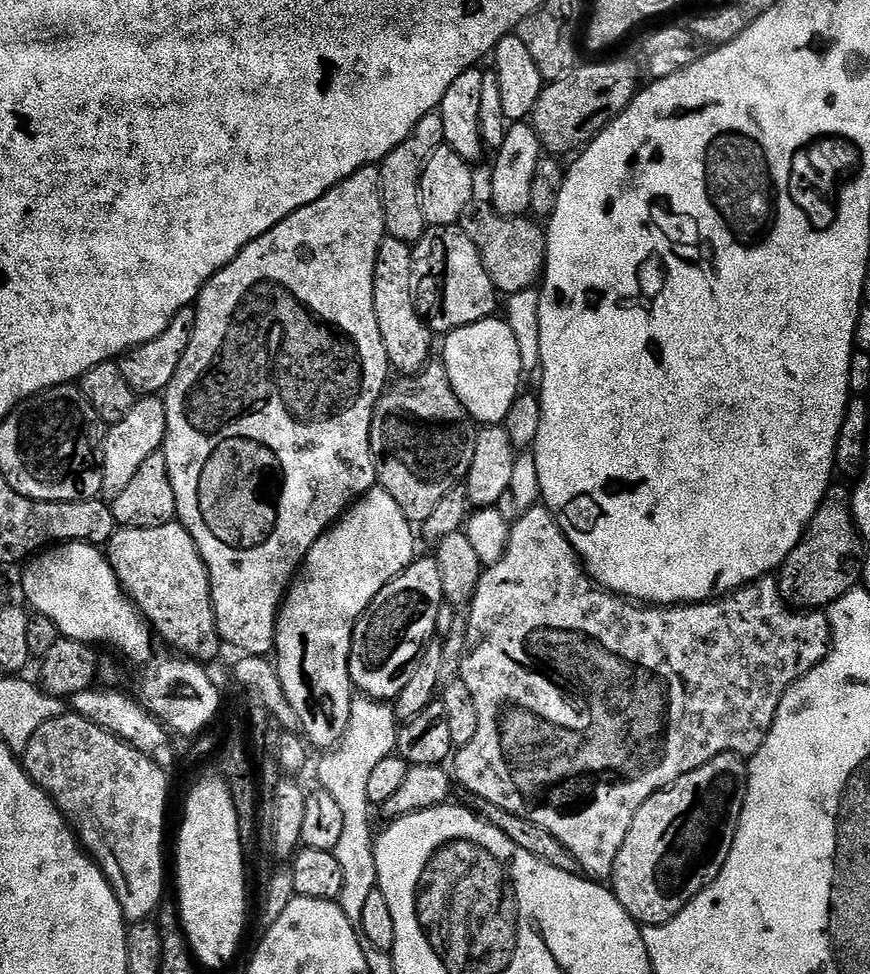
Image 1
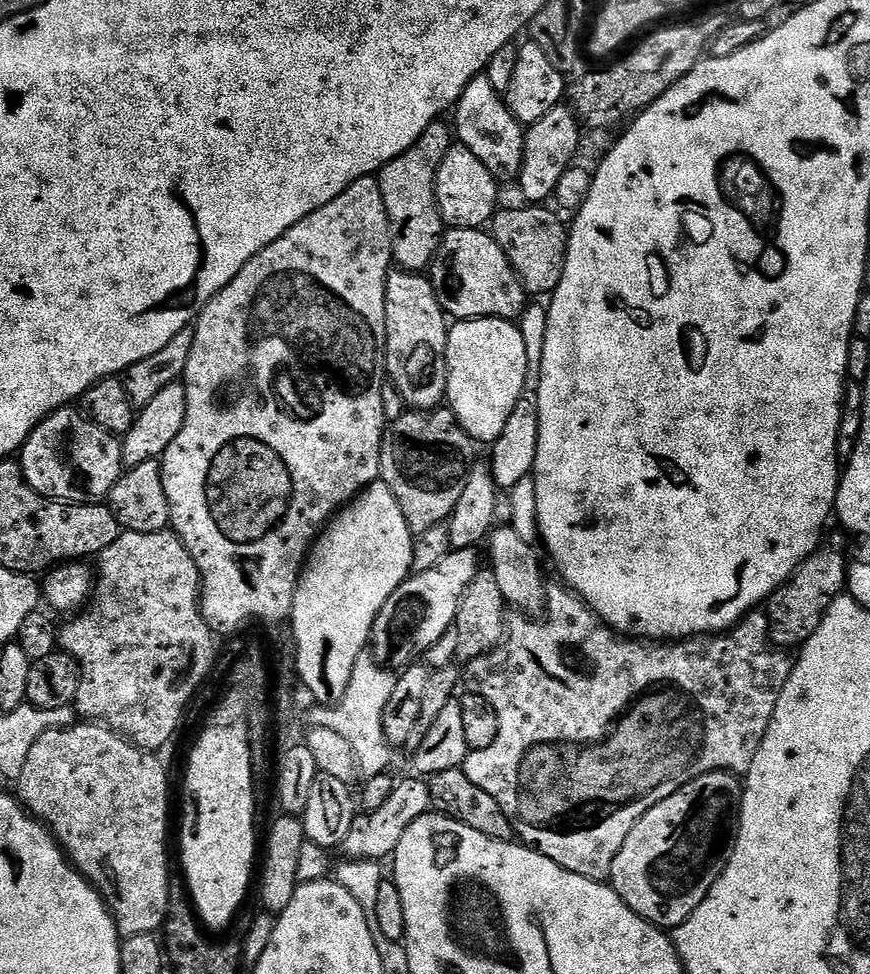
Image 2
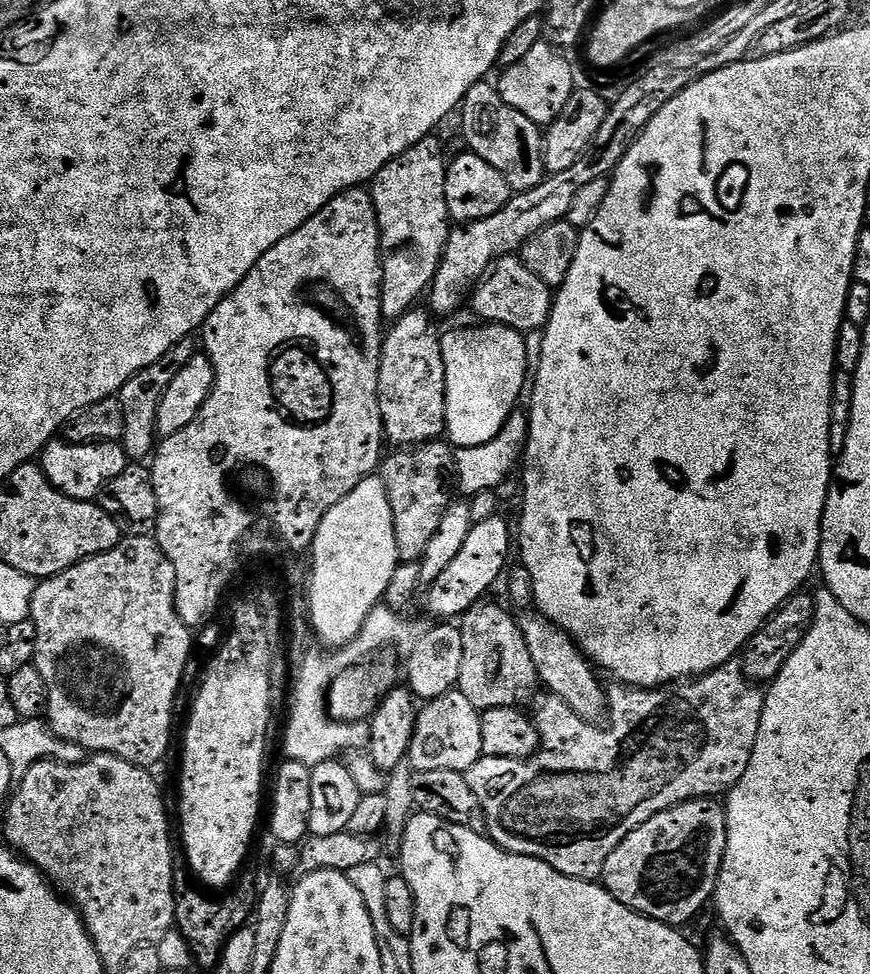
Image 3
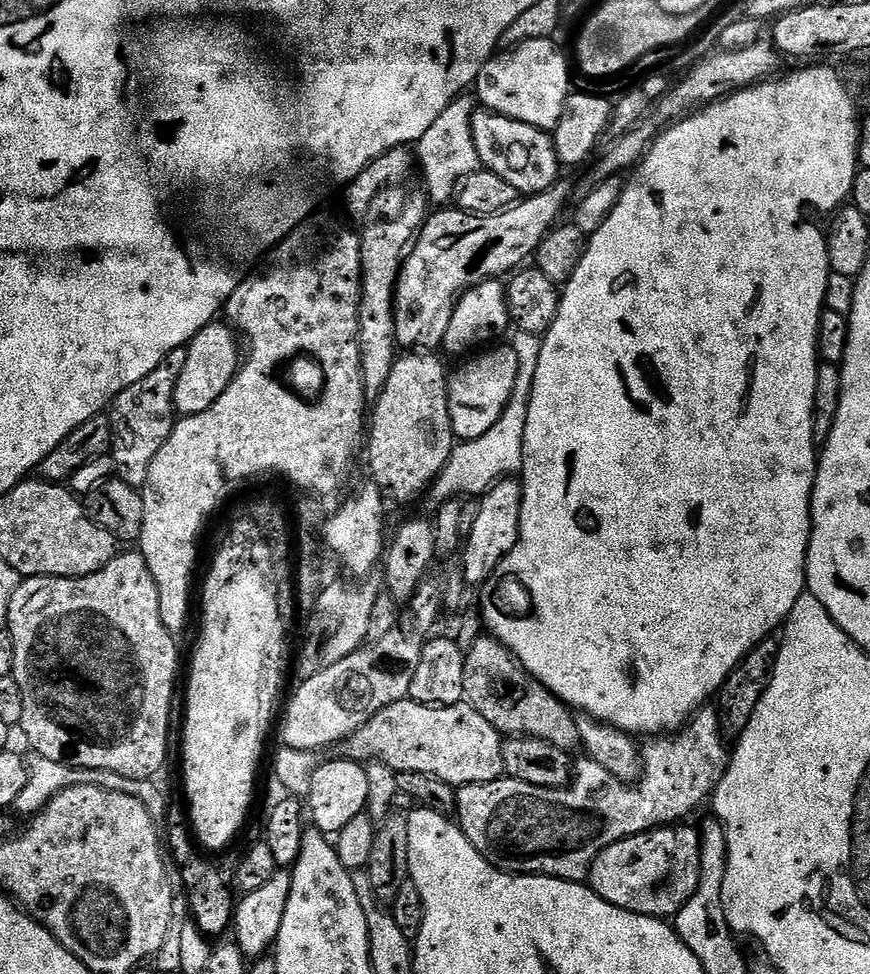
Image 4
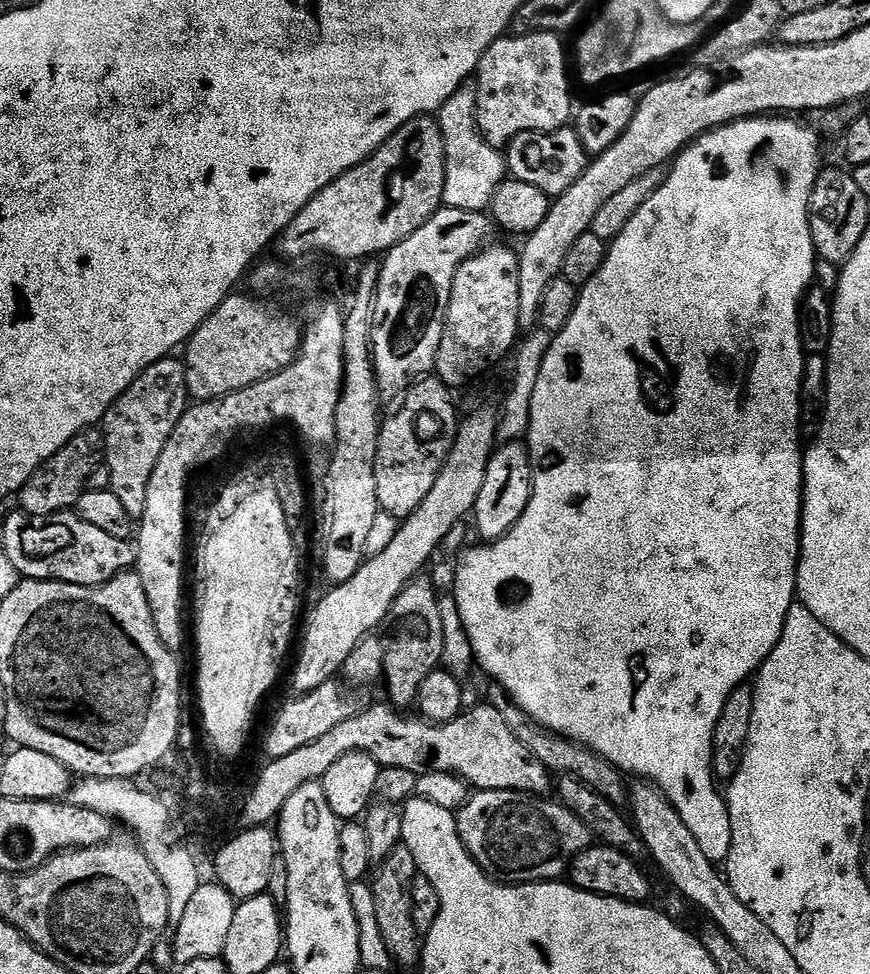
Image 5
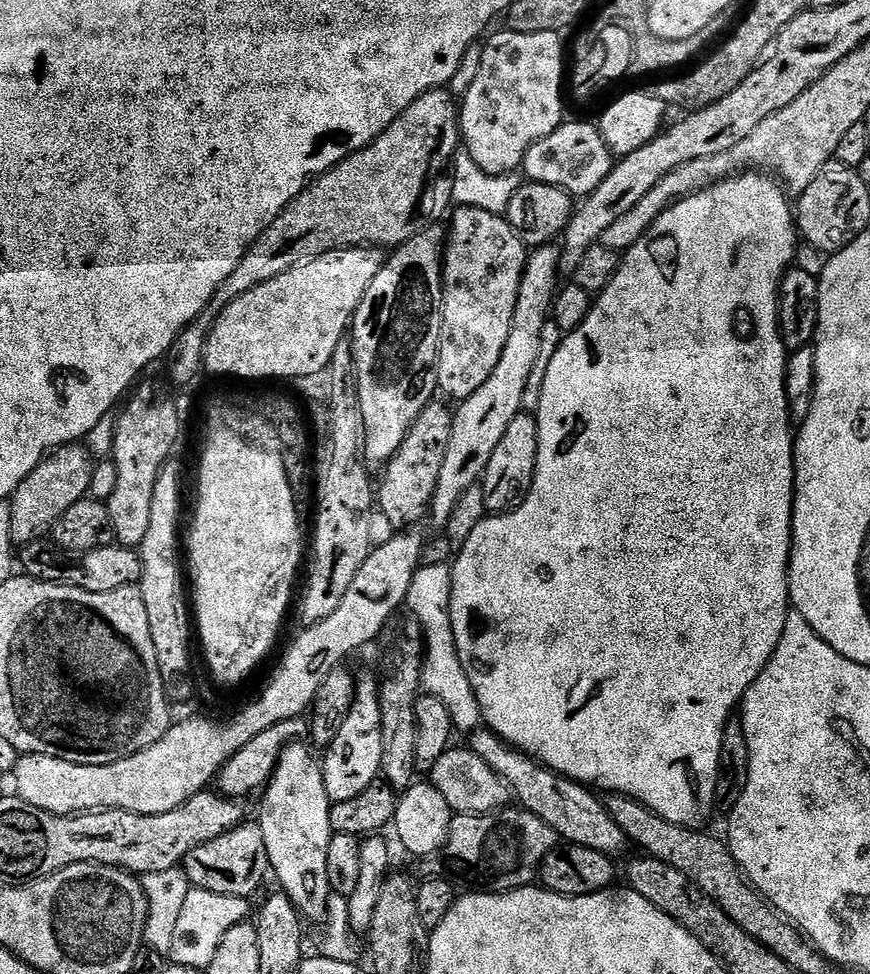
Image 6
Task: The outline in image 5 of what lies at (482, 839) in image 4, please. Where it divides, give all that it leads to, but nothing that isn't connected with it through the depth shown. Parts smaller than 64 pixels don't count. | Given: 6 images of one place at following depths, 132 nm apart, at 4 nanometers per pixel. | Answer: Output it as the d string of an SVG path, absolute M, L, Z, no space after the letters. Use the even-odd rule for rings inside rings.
M473 791L455 813L456 830L472 860L497 884L556 882L572 860L593 843L594 837L569 808L552 798L540 799L527 792Z

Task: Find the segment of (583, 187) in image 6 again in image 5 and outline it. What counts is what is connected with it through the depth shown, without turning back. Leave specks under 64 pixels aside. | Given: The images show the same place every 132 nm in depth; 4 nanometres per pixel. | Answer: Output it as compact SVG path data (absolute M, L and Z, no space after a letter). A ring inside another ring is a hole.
M565 126L553 132L527 132L520 134L510 142L506 152L508 170L511 179L530 182L538 186L550 198L562 195L588 169L590 155L579 140L575 127Z

